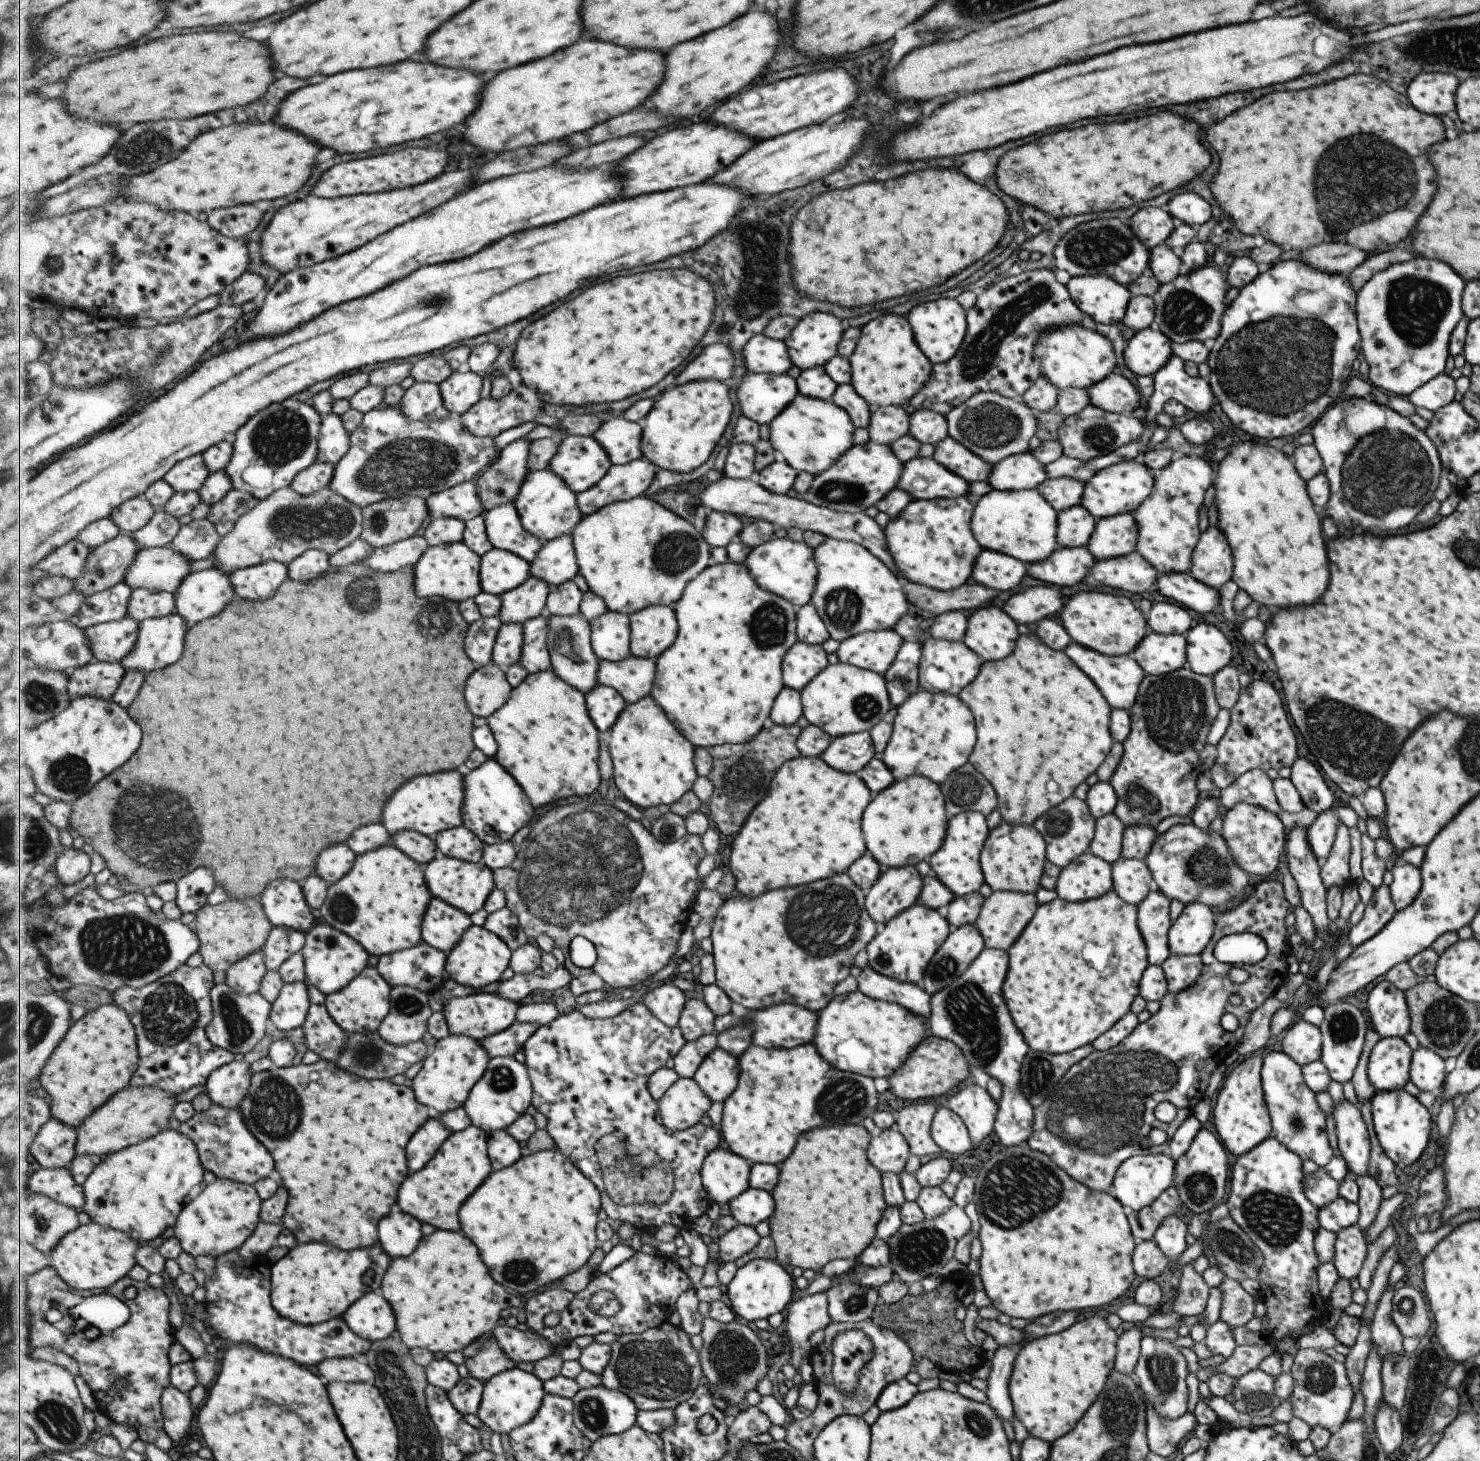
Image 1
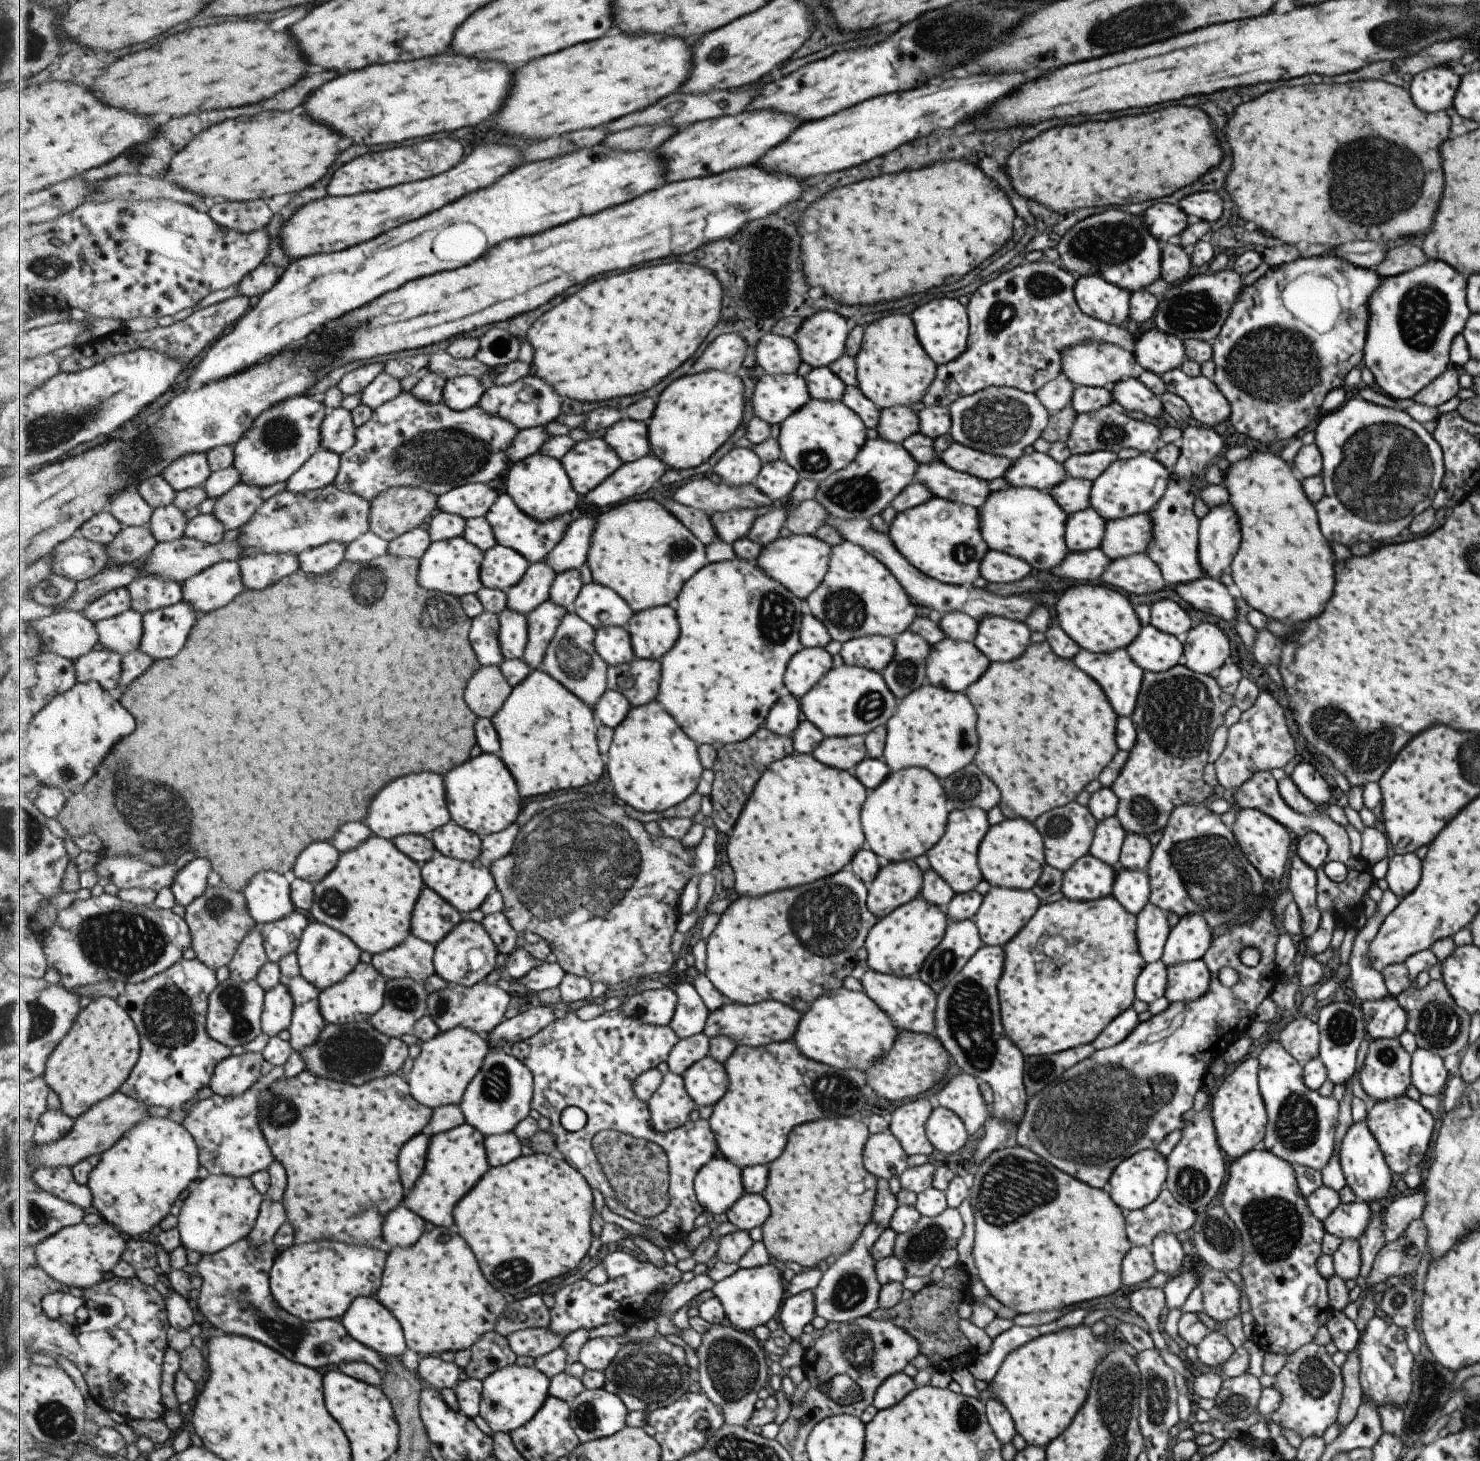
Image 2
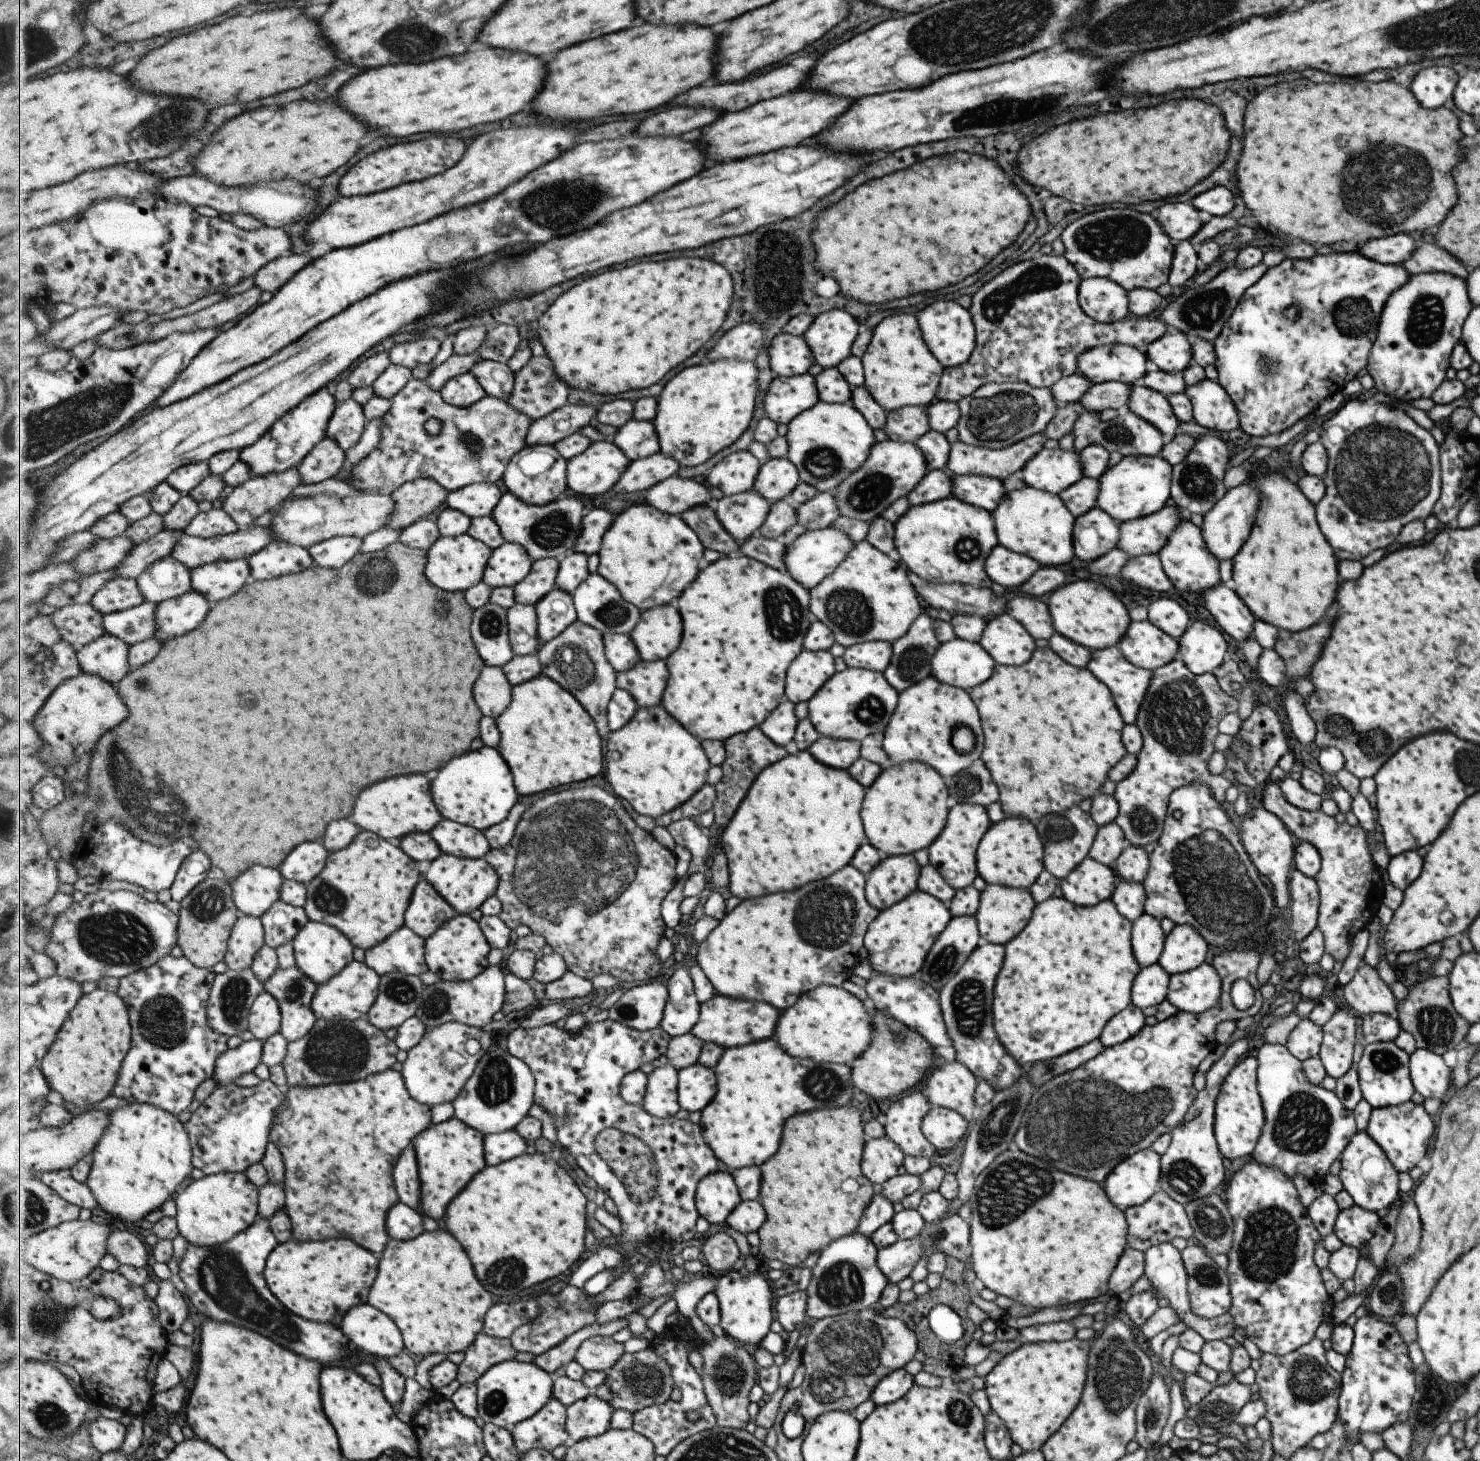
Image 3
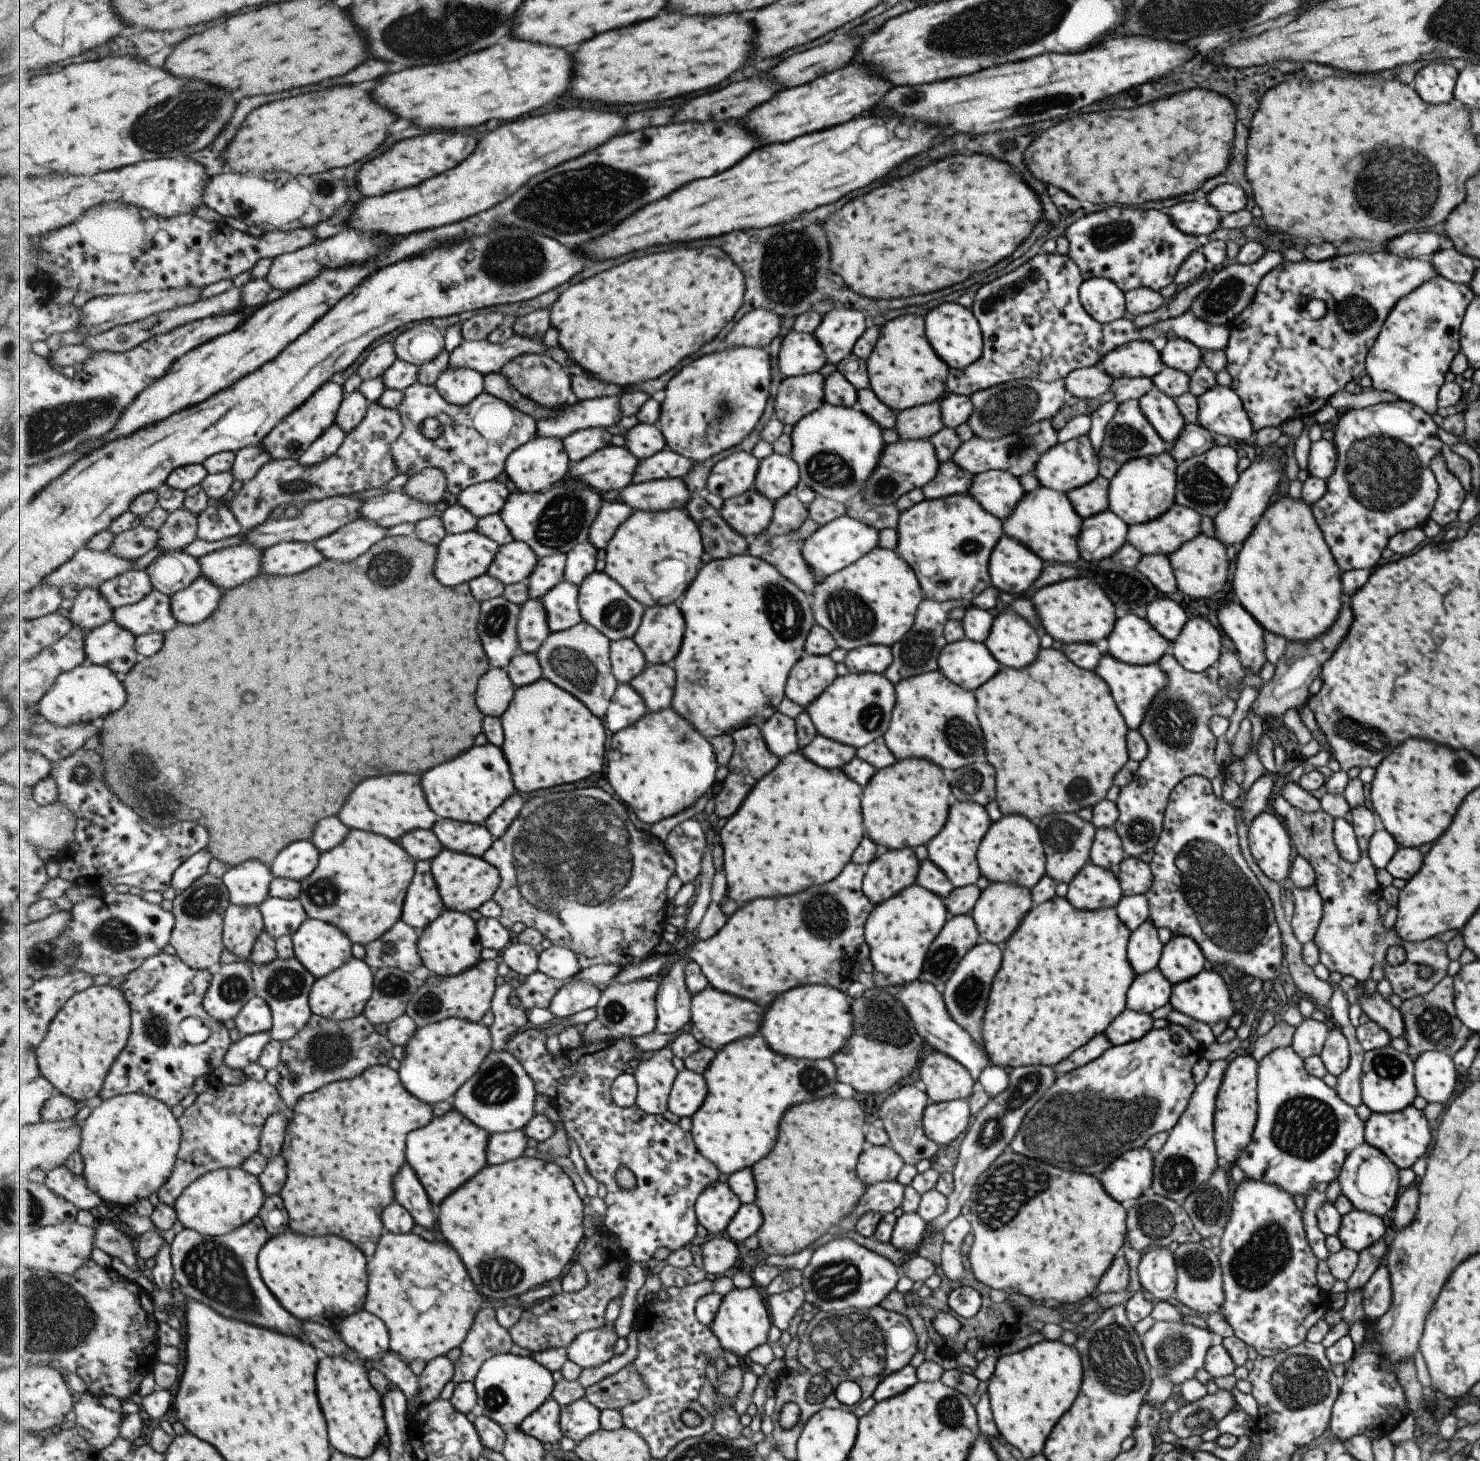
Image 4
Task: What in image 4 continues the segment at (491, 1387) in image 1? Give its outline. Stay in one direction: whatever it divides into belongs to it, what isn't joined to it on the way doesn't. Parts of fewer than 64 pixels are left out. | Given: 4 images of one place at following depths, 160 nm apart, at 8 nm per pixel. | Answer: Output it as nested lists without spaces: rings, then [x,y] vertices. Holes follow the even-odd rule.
[[[511,1353],[497,1355],[481,1367],[475,1386],[479,1395],[478,1412],[499,1424],[517,1427],[552,1398],[556,1388],[552,1372],[539,1364],[532,1356],[516,1356]]]

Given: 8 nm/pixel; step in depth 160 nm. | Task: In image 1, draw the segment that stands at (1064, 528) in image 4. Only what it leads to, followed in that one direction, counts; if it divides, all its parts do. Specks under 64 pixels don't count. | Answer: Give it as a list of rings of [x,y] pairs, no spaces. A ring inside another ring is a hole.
[[[991,489],[973,505],[969,528],[982,549],[1005,553],[1027,564],[1047,558],[1060,547],[1055,540],[1057,513],[1035,489]]]

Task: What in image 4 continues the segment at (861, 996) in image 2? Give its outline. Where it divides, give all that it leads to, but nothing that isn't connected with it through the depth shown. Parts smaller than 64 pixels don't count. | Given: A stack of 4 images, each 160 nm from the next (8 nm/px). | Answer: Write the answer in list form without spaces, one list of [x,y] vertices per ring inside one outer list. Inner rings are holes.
[[[803,985],[785,991],[774,1000],[772,1006],[767,1008],[764,1026],[760,1032],[768,1040],[770,1047],[783,1056],[823,1060],[829,1059],[831,1055],[835,1055],[841,1050],[841,1047],[845,1046],[852,1035],[852,1022],[852,1008],[844,993],[829,985]]]

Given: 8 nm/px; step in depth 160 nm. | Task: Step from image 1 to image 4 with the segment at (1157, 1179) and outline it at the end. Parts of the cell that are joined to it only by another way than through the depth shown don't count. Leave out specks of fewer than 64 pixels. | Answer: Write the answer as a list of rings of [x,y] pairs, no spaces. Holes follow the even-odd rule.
[[[1143,1146],[1114,1158],[1097,1180],[1115,1202],[1126,1205],[1150,1188],[1152,1168],[1152,1153]]]

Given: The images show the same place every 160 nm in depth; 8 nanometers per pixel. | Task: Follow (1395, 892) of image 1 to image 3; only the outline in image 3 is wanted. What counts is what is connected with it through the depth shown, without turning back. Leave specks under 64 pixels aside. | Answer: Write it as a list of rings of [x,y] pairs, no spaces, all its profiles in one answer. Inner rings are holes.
[[[1407,851],[1392,856],[1384,868],[1389,882],[1395,888],[1407,888],[1418,876],[1422,869],[1422,858],[1417,851]]]

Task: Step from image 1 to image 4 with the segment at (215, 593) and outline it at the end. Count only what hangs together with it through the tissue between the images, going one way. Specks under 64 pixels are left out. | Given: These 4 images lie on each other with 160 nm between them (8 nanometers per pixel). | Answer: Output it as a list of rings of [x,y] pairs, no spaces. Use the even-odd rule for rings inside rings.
[[[245,544],[218,549],[199,557],[202,575],[221,590],[233,590],[262,572],[264,550]]]

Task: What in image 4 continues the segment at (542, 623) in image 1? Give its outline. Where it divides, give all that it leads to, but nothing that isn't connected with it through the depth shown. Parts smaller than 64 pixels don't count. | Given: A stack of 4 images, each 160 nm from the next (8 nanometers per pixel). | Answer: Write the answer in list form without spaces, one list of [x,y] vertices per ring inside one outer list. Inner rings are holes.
[[[567,580],[544,596],[543,603],[552,633],[573,628],[583,621],[579,600],[580,586]]]

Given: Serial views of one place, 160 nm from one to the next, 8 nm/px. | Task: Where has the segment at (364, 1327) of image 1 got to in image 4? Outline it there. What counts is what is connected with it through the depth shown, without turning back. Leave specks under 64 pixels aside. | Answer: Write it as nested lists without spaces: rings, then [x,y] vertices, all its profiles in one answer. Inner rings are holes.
[[[365,1308],[344,1318],[339,1331],[345,1342],[367,1362],[392,1348],[388,1324]]]

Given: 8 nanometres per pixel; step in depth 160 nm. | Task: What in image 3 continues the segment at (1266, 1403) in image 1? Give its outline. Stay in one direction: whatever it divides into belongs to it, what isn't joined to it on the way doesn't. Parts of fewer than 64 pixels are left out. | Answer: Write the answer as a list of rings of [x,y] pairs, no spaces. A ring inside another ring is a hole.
[[[1231,1379],[1227,1384],[1216,1385],[1195,1406],[1198,1413],[1194,1422],[1199,1425],[1223,1428],[1237,1416],[1241,1407],[1248,1403],[1249,1385]]]

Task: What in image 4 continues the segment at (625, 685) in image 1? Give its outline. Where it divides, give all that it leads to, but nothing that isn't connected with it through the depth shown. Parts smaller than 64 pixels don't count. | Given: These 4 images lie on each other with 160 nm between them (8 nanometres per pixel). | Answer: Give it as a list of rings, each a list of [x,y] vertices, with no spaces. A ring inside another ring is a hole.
[[[673,664],[648,665],[630,683],[640,692],[651,712],[672,708],[677,675]]]

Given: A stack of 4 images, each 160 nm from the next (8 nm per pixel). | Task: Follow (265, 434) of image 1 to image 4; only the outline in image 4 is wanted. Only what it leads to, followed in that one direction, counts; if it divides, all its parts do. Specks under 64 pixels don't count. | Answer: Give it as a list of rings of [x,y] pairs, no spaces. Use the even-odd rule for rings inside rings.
[[[329,381],[307,403],[286,416],[283,422],[280,422],[263,440],[262,446],[270,454],[271,460],[297,459],[299,461],[309,447],[336,423],[341,403],[344,402],[345,397],[343,386]]]

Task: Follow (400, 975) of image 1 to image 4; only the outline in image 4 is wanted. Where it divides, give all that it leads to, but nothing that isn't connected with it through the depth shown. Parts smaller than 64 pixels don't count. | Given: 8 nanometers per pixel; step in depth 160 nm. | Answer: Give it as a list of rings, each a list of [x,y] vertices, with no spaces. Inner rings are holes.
[[[401,920],[380,939],[365,946],[366,955],[363,959],[374,972],[383,967],[415,972],[424,965],[419,952],[420,935],[419,930]]]

